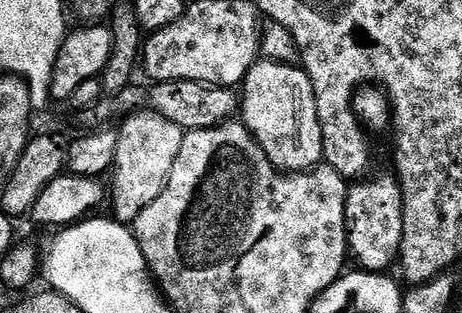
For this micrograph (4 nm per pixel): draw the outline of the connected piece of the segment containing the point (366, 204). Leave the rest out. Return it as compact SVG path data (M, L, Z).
M395 175L367 177L349 187L346 195L346 245L351 259L359 262L363 271L380 274L399 261L404 240L404 206L402 187Z

